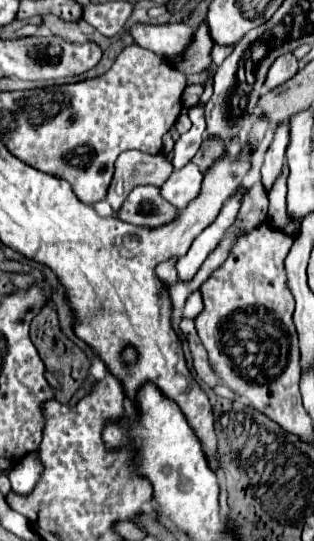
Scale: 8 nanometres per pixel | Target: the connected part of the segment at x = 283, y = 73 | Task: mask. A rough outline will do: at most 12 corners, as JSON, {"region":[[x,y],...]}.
{"region":[[286,53],[274,61],[264,85],[286,83],[298,73],[298,59]]}

